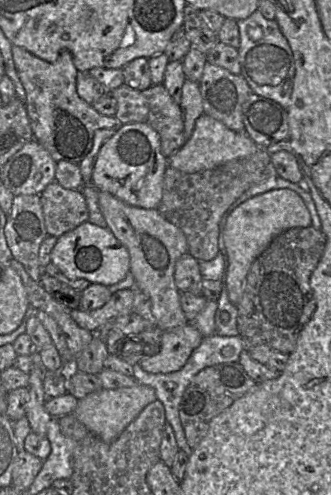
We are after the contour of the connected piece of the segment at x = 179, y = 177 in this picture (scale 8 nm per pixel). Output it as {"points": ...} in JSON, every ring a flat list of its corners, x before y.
{"points":[[263,147,248,157,195,173,167,167,159,213,185,234,188,253,198,261,208,261,219,253,220,220,225,211,248,189,269,178,278,177,271,154]]}

